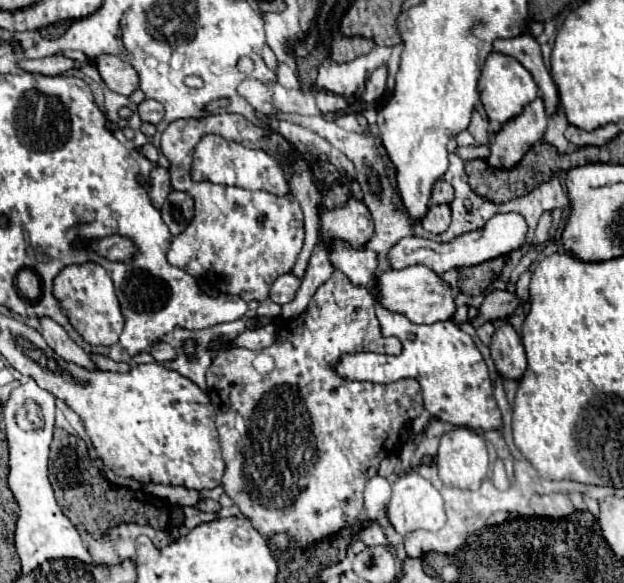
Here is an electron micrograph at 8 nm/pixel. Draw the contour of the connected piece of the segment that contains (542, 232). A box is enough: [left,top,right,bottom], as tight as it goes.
[532,213,550,245]

